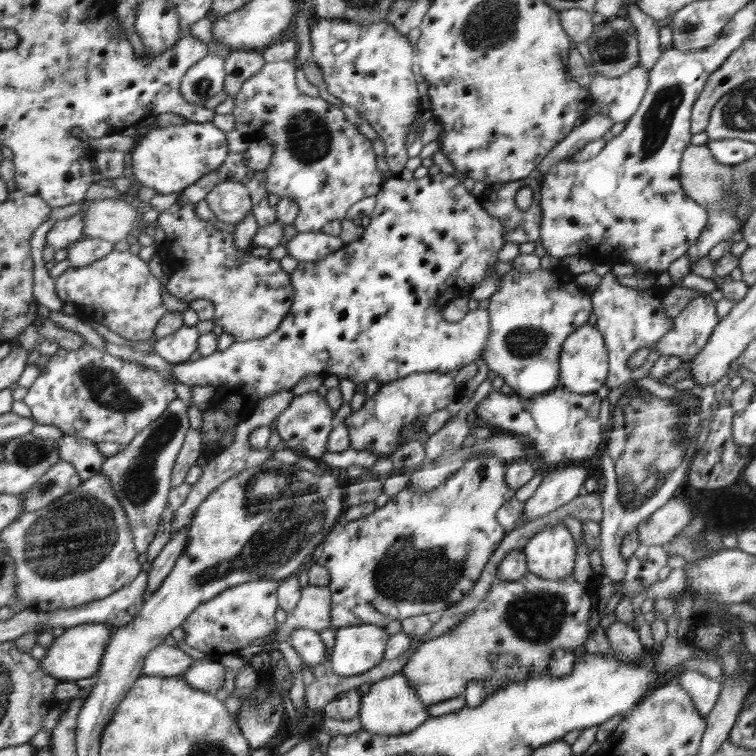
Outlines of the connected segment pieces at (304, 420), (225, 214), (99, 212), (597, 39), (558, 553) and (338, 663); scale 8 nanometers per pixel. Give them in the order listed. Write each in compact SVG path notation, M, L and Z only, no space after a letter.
M316 391L294 396L288 408L276 417L276 429L282 442L288 449L294 451L300 457L320 459L330 451L327 443L330 434L334 430L335 413L328 406L327 399L321 397Z
M232 180L224 181L212 188L205 200L214 216L222 222L242 222L252 211L252 199L248 189Z
M120 199L84 200L82 209L79 212L84 213L84 219L86 219L86 224L84 224L84 234L86 236L103 238L113 243L126 241L126 236L130 236L132 230L134 230L136 218L139 218L137 208Z
M608 23L595 25L586 42L592 74L618 78L639 62L637 35L625 30L614 30Z
M563 522L536 533L522 550L528 573L547 579L562 579L572 574L576 544Z
M350 625L336 630L330 664L336 674L351 676L366 673L384 660L391 636L382 625Z

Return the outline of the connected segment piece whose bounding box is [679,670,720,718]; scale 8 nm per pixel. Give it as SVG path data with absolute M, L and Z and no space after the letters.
M685 670L679 683L694 699L700 714L706 718L707 714L714 708L715 702L718 702L720 683L693 670Z

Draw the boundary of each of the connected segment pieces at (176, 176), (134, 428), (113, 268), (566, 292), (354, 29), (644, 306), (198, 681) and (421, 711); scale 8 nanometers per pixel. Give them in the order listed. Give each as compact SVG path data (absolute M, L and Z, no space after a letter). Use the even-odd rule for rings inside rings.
M187 122L181 126L168 126L150 130L139 139L128 159L128 173L141 184L153 188L157 193L180 192L194 185L227 160L231 152L227 131L220 130L214 123Z
M85 342L81 350L60 348L47 362L23 400L30 406L39 424L53 424L65 434L82 437L96 444L114 442L126 446L138 432L161 416L176 397L175 386L168 378L158 375L154 370L144 369L137 363L120 360Z
M112 250L98 262L76 268L57 278L58 296L66 302L84 302L84 316L92 316L121 338L140 341L152 338L159 323L166 316L162 304L162 281L150 274L148 264L138 255L126 250Z
M544 268L528 274L511 270L504 274L500 288L485 304L490 314L491 332L482 359L519 397L552 392L560 378L560 350L570 335L584 326L592 306L590 296L582 292L572 278L564 282Z
M324 18L317 19L316 23L310 27L312 56L318 68L323 72L323 78L327 84L327 89L332 96L340 98L344 104L348 104L358 112L362 119L366 120L378 134L385 144L386 162L388 168L399 175L405 168L408 155L406 153L406 135L409 127L421 106L420 92L416 88L416 80L412 74L412 46L402 32L386 21L376 22L376 24L356 24L348 22L346 18Z
M612 270L608 271L600 284L596 287L596 292L592 294L592 302L595 306L597 323L595 327L599 329L606 344L606 351L609 357L609 372L606 386L612 390L617 390L628 381L639 380L648 377L650 371L659 361L660 354L655 352L664 334L668 334L674 327L674 322L668 321L664 317L662 309L662 295L666 289L658 289L654 285L648 288L630 288L622 285L616 279ZM653 347L653 352L640 368L629 368L628 362L635 352L641 348Z
M218 657L211 661L195 660L191 668L180 677L187 680L192 687L198 690L208 691L216 695L218 690L224 686L224 665Z
M396 673L371 683L369 692L362 696L360 710L358 710L360 729L383 735L410 733L431 717L428 708L429 706L424 705L422 699L416 694L416 689L411 685L407 675Z

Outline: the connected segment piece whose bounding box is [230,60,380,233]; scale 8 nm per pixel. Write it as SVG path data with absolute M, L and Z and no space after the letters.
M280 60L280 62L265 62L260 72L256 72L254 76L250 76L242 88L240 88L238 94L233 98L234 106L232 108L232 115L235 117L235 128L240 133L247 134L253 140L268 139L275 146L275 156L272 158L270 164L266 166L264 173L266 173L266 189L268 189L268 196L270 192L275 193L280 197L290 197L290 199L298 203L299 213L296 220L293 222L294 228L299 233L316 232L320 231L324 224L332 222L332 220L342 221L346 218L346 211L350 209L350 206L360 202L368 196L374 196L380 192L380 172L376 170L376 160L374 160L374 152L372 152L372 146L370 146L370 140L366 136L362 136L342 114L341 108L334 106L334 104L328 104L328 102L321 97L308 96L302 94L297 88L296 84L296 66L292 64L292 60Z

